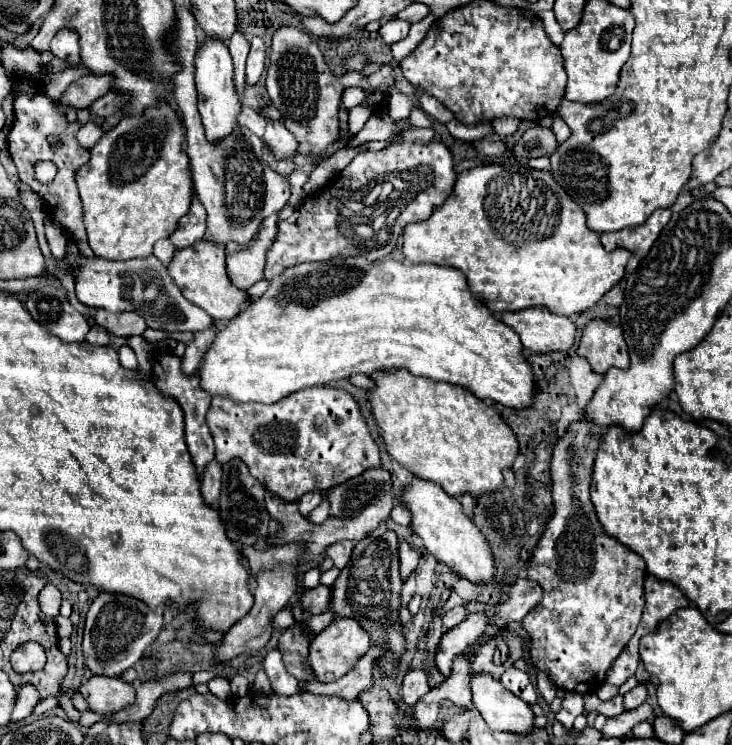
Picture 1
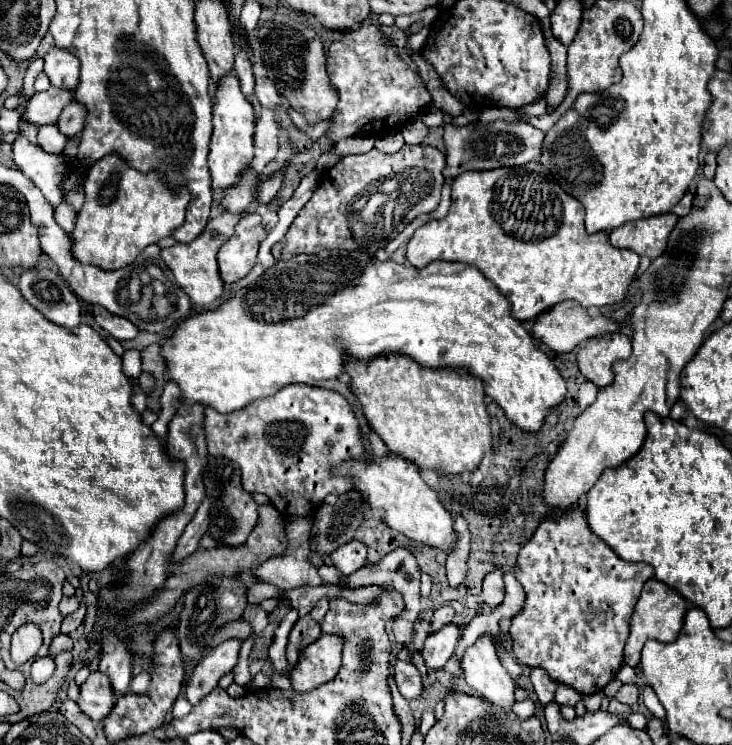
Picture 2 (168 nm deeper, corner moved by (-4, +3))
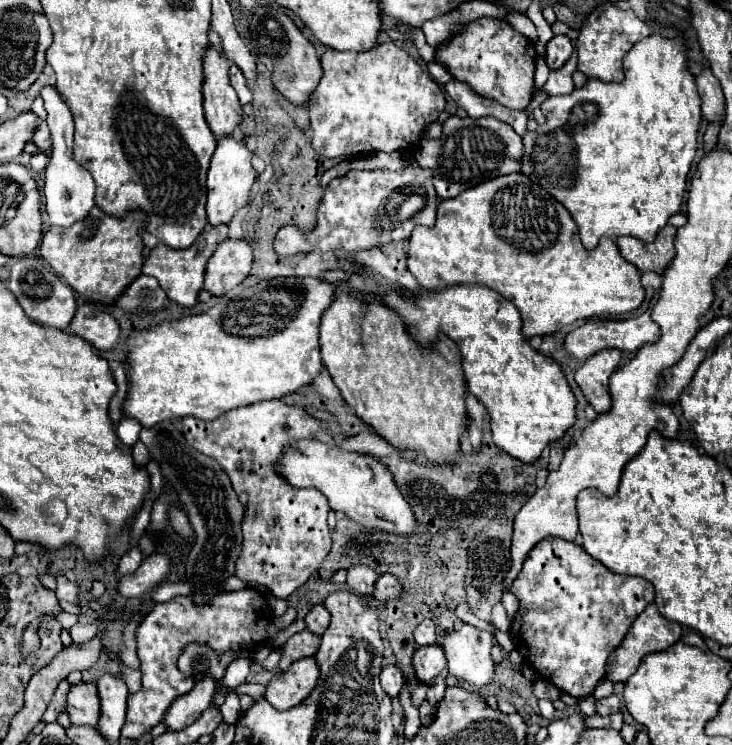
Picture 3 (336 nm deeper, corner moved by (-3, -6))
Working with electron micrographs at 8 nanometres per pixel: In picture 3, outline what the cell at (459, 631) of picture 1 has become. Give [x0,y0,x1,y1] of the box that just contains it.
[412,645,446,683]

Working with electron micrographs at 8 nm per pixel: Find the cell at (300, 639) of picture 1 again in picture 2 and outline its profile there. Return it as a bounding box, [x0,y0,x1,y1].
[287,616,321,666]

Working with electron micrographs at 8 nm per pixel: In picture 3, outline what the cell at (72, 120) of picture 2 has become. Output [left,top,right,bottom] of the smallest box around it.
[32,121,50,151]

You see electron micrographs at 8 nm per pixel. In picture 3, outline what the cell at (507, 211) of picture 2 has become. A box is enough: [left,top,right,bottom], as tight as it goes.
[408,173,644,339]

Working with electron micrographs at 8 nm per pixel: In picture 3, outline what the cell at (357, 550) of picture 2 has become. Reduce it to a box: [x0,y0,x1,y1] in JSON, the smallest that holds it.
[346,565,378,597]

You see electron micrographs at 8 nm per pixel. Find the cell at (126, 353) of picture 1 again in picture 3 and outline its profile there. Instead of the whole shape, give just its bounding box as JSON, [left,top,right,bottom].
[116,417,142,447]

